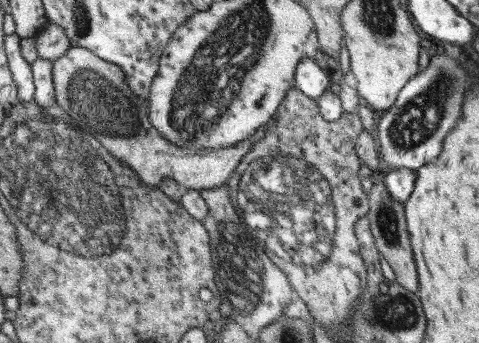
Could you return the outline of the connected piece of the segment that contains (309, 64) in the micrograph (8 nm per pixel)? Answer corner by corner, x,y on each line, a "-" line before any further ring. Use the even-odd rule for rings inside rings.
305,57
296,67
296,88
309,97
317,100
325,89
333,86
333,76
330,76
325,69
319,68
313,58

